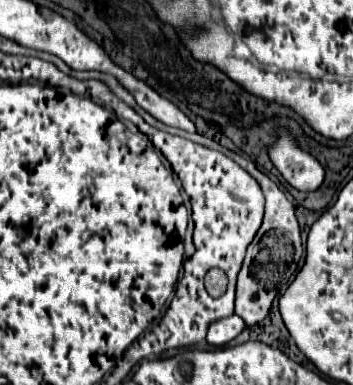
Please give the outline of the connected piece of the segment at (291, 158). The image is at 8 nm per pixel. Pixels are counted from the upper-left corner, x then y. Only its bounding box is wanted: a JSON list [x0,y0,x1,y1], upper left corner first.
[269,130,325,192]

